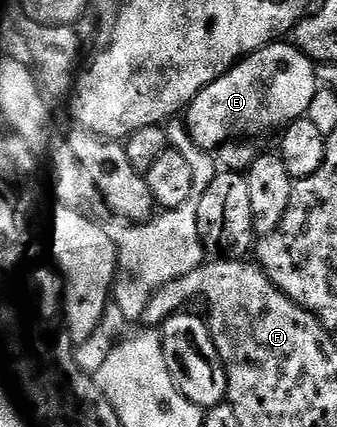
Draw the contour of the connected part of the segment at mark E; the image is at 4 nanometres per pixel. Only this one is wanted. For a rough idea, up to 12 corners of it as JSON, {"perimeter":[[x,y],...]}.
{"perimeter":[[293,42],[253,51],[190,102],[214,153],[307,118],[318,67]]}

